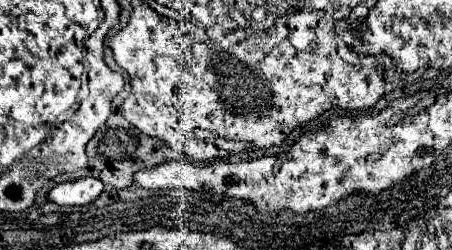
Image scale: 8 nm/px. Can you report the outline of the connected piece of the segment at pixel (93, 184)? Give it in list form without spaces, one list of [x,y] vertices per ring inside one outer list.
[[[81,178],[73,182],[63,182],[57,184],[49,192],[49,200],[65,206],[85,206],[91,204],[93,200],[99,198],[103,192],[103,182],[97,178]]]

